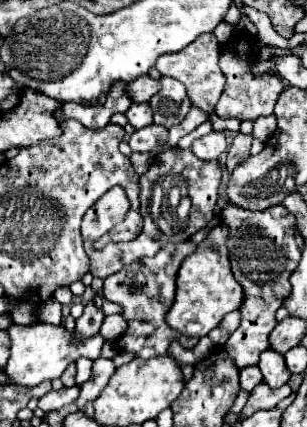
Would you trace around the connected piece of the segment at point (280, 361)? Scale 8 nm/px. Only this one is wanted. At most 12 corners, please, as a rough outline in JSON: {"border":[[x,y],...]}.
{"border":[[273,349],[261,355],[259,367],[263,381],[281,387],[291,371],[285,357]]}

